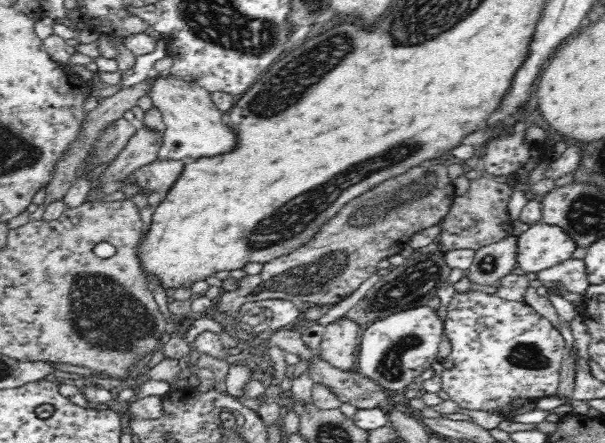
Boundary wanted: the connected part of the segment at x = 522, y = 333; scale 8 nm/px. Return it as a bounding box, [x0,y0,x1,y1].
[438,289,566,411]

